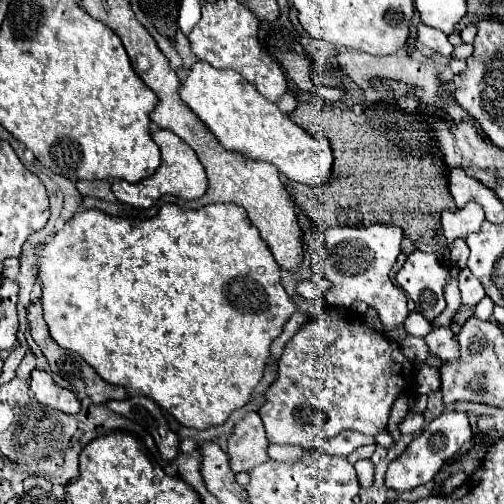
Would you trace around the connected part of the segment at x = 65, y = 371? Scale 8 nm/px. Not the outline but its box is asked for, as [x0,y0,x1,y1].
[26,301,126,403]

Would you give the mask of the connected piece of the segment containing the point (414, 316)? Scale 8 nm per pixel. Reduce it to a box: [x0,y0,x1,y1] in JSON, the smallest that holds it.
[404,313,432,337]

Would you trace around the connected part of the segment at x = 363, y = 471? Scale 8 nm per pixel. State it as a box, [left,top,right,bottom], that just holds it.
[354,461,374,488]

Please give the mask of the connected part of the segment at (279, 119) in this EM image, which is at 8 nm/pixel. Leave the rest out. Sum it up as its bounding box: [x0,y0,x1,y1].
[180,61,330,185]

